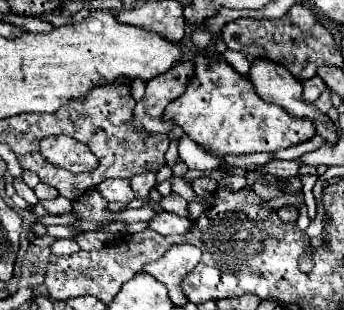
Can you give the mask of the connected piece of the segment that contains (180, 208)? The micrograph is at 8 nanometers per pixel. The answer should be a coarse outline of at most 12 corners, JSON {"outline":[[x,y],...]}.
{"outline":[[174,192],[158,202],[163,210],[189,219],[187,201]]}

